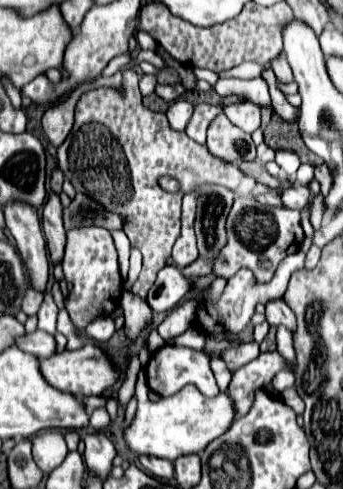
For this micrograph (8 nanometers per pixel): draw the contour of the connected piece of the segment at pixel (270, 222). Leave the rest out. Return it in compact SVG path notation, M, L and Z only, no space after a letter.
M236 198L234 200L234 206L226 220L226 230L228 230L228 244L214 262L214 274L230 278L240 268L250 268L254 272L254 278L258 284L270 282L270 278L274 276L282 258L296 252L304 240L298 210L264 206L254 198Z

